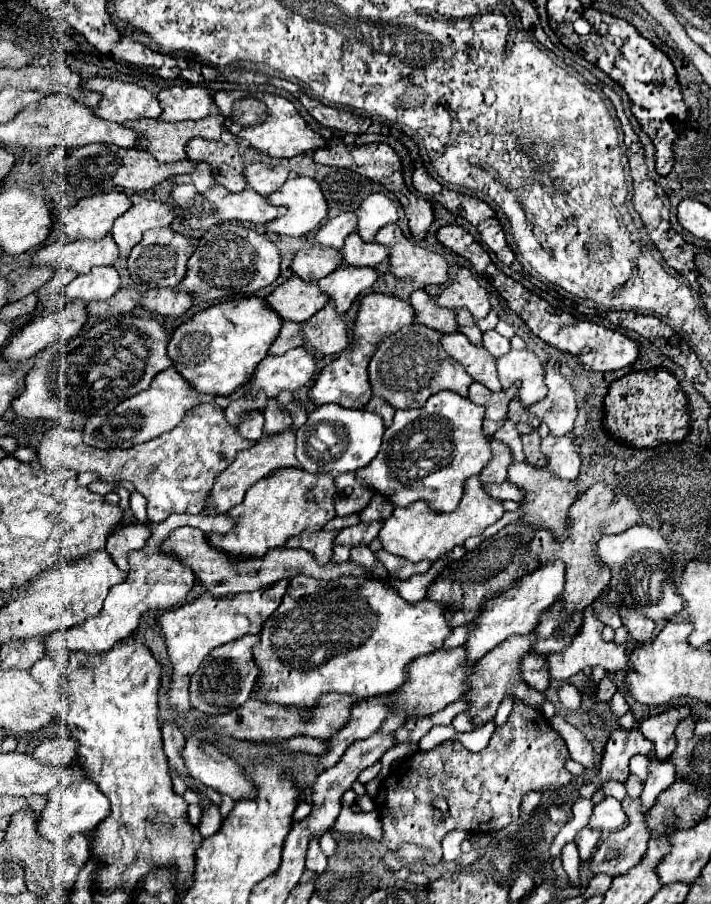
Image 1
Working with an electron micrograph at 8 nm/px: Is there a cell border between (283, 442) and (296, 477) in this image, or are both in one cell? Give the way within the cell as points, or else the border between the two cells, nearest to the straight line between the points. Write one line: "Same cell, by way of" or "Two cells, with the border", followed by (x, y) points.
Two cells, with the border (229, 512), (231, 508), (238, 506), (244, 500), (247, 490), (254, 486), (261, 478), (265, 478), (272, 471), (276, 471), (277, 468), (299, 467)

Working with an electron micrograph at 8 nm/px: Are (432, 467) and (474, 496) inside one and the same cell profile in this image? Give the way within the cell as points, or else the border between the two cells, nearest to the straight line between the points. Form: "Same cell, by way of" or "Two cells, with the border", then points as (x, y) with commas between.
Two cells, with the border (396, 507), (405, 507), (417, 500), (426, 500), (435, 510), (453, 513), (455, 510), (460, 509), (466, 481), (475, 474), (480, 475)

